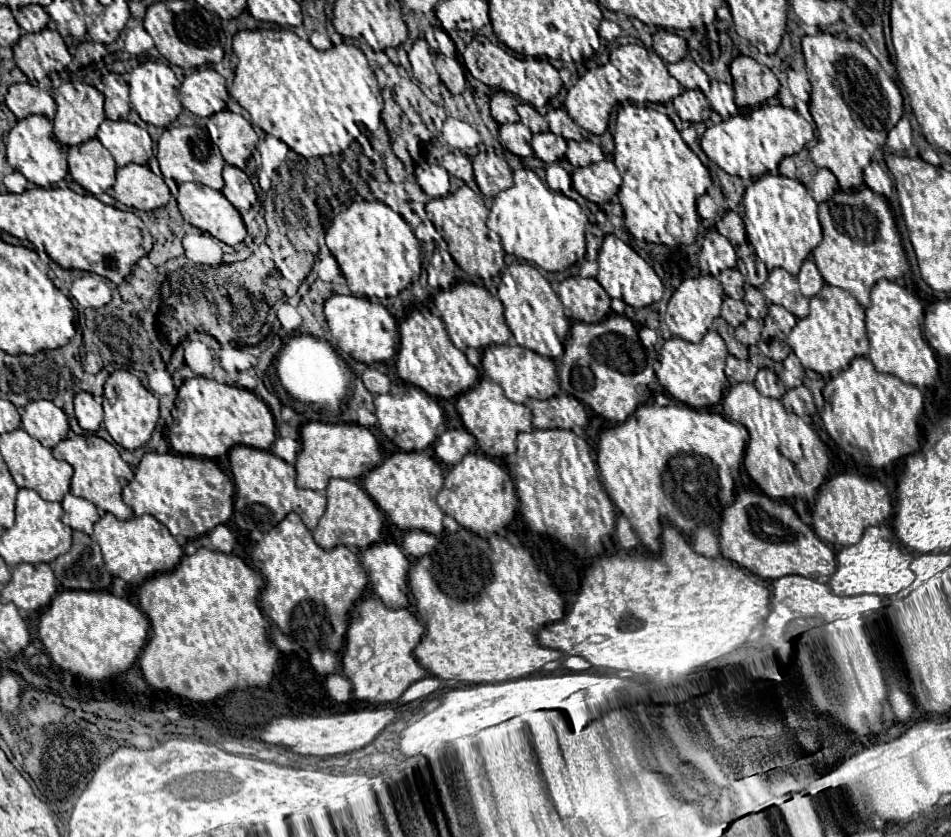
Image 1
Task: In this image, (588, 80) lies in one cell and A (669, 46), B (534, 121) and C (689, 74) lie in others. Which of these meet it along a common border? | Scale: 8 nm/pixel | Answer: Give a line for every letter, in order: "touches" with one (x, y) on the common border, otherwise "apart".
A: touches (658, 56)
B: apart
C: touches (673, 77)

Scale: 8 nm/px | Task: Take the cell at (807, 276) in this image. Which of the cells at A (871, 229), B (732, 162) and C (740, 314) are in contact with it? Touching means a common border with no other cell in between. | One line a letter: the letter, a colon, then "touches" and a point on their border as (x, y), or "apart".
A: touches (817, 269)
B: apart
C: apart

